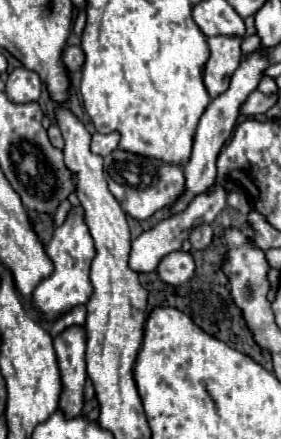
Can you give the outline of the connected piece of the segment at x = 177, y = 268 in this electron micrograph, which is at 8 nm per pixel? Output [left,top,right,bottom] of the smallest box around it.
[158,251,196,287]

